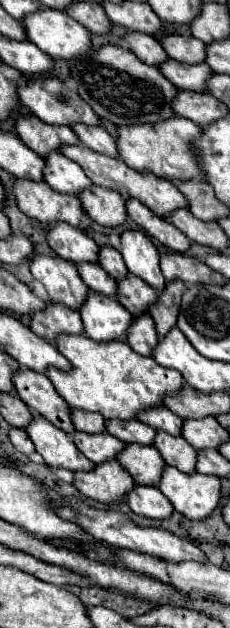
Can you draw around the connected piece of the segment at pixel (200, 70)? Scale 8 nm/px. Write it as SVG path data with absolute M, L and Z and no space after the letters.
M174 59L160 63L158 69L170 83L174 83L174 87L190 91L206 91L206 79L212 75L206 63L190 65L190 63L178 63Z

